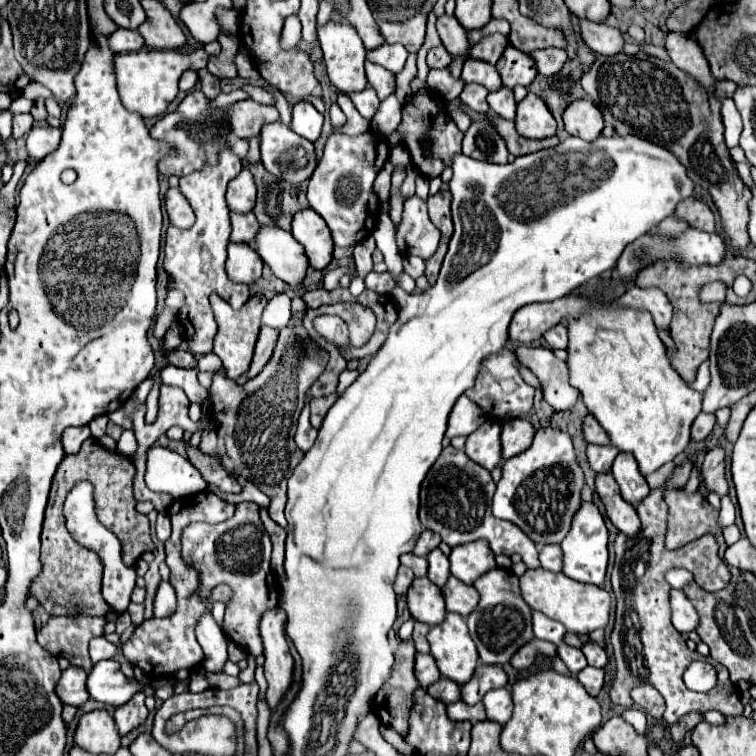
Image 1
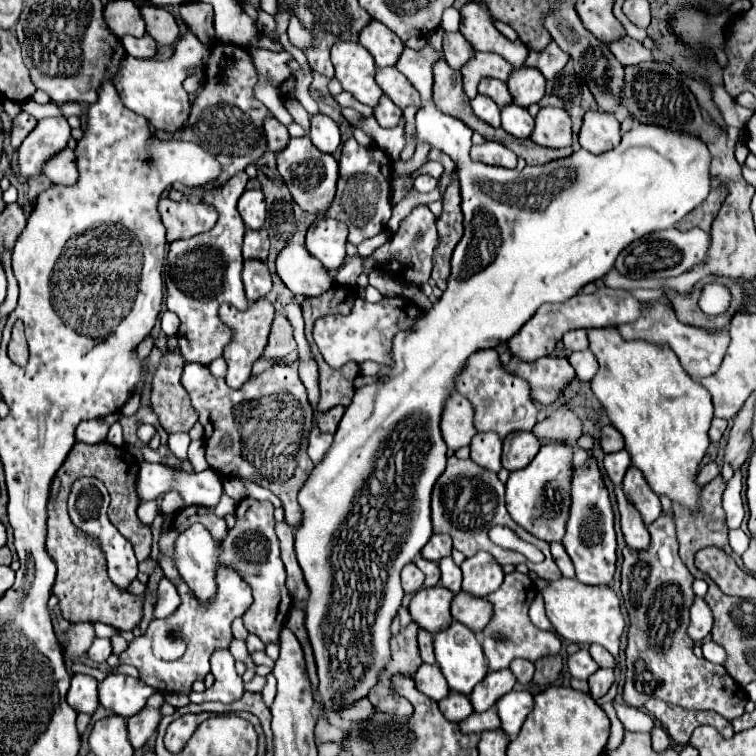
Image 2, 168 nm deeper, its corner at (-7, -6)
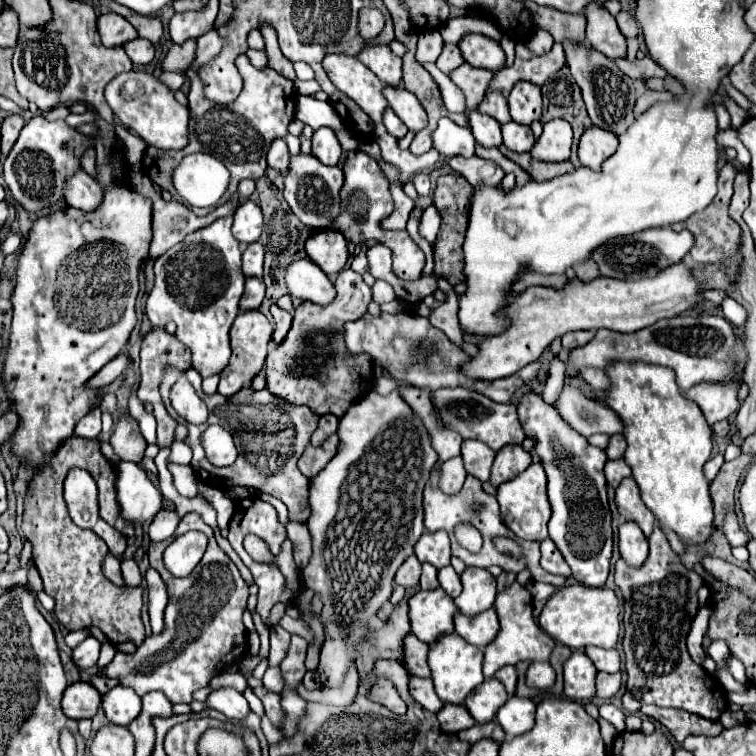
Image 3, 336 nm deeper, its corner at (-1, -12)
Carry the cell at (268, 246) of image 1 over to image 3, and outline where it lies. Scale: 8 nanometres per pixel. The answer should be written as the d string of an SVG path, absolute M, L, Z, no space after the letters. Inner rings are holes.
M309 258L295 260L285 270L285 284L293 298L301 302L309 300L315 304L329 304L335 298L335 288L331 280L313 264Z

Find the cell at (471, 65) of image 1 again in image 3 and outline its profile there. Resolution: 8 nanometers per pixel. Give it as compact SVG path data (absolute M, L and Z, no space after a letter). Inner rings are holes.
M487 92L485 98L479 104L479 110L485 112L485 114L489 114L489 116L493 116L501 124L505 124L505 122L511 120L507 98L501 92Z

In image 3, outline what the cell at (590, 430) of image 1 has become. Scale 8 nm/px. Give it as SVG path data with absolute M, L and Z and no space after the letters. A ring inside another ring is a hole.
M613 434L613 436L609 438L609 444L607 444L607 448L605 448L605 452L607 452L607 458L609 458L609 460L623 458L623 454L625 454L625 448L627 448L627 444L625 444L625 438L623 438L623 434Z

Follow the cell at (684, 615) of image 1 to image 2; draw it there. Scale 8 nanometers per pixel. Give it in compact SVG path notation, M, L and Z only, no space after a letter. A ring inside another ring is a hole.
M695 598L693 606L691 606L691 624L689 624L689 638L693 642L701 642L709 632L711 632L711 626L713 626L713 614L709 610L709 606L705 604L703 598Z

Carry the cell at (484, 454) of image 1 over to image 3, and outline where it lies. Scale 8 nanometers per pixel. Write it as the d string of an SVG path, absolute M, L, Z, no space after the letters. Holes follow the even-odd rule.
M463 440L461 446L461 456L465 462L465 470L479 478L481 482L489 480L491 474L491 466L495 460L495 452L481 440Z

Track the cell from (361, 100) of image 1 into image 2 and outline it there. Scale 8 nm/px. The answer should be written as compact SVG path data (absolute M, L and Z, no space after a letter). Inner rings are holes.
M383 96L383 98L379 100L379 104L375 106L375 118L377 118L377 122L379 122L383 128L395 128L395 126L401 122L403 112L401 112L401 108L397 108L397 106L391 102L391 98Z

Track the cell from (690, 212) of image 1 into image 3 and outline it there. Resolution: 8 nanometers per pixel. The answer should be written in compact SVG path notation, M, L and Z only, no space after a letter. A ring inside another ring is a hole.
M725 164L719 172L719 182L717 182L719 192L713 198L713 202L709 204L709 208L705 208L701 214L693 214L689 220L685 220L681 224L673 224L673 230L689 230L695 236L695 246L691 248L691 260L695 264L727 264L727 274L731 280L737 278L736 275L733 278L733 260L739 260L737 248L739 248L739 234L741 234L741 228L727 214L729 200L733 196L735 174L737 174L737 170L731 164Z

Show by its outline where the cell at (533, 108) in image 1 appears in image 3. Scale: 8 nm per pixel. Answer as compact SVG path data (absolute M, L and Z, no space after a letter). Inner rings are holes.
M561 118L549 120L543 124L543 134L535 140L535 146L531 148L531 156L543 162L569 160L571 140L573 140L573 132L569 122Z

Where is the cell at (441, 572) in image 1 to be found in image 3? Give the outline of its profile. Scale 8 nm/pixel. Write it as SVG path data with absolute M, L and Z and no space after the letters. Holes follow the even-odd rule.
M445 566L439 570L439 584L451 598L457 598L461 594L461 580L453 566Z

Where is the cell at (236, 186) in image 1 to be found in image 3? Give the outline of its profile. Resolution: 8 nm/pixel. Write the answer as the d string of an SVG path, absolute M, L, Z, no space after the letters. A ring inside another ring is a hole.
M251 200L239 204L233 220L233 236L243 244L251 244L259 240L261 230L263 230L261 208L257 208L257 204Z

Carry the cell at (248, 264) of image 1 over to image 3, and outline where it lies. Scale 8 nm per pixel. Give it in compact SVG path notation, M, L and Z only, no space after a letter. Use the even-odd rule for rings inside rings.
M245 278L245 292L241 296L241 310L257 310L265 298L265 284L259 278Z

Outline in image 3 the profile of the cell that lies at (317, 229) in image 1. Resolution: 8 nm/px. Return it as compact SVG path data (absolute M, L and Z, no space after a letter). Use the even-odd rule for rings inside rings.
M335 228L313 232L305 242L305 252L327 276L335 276L337 272L341 272L349 258L347 242Z

